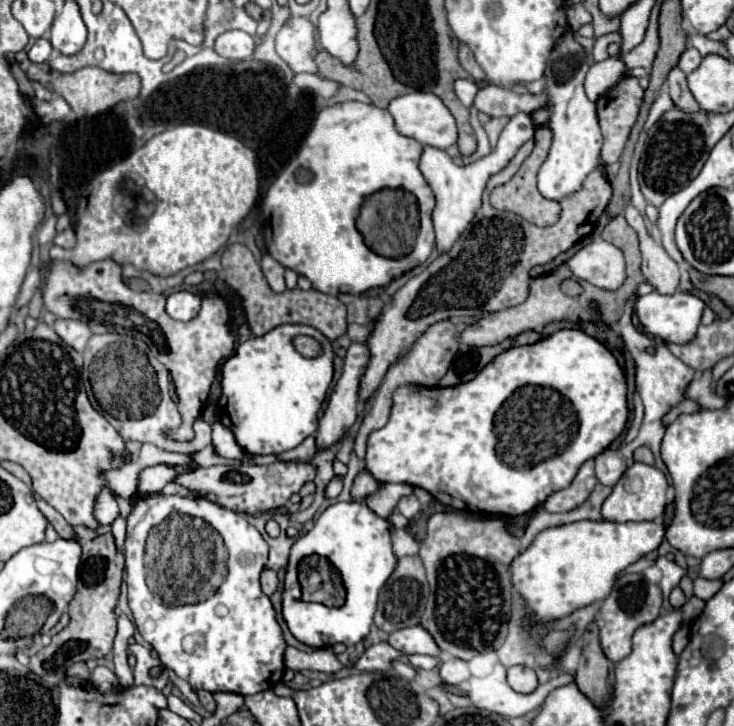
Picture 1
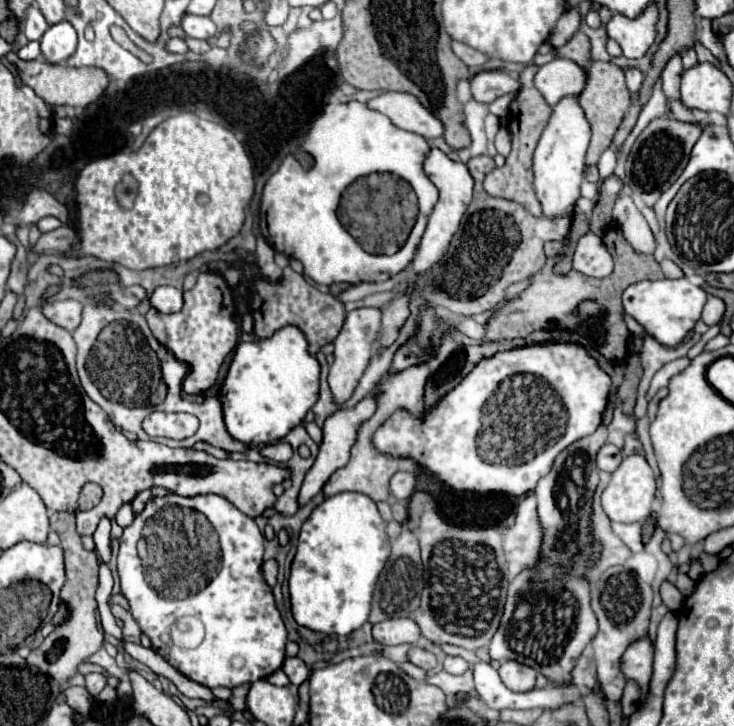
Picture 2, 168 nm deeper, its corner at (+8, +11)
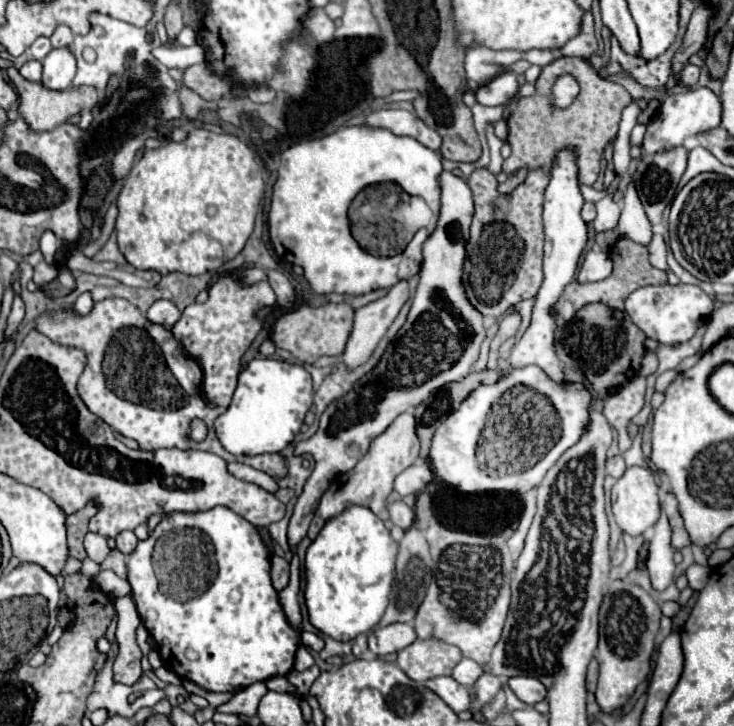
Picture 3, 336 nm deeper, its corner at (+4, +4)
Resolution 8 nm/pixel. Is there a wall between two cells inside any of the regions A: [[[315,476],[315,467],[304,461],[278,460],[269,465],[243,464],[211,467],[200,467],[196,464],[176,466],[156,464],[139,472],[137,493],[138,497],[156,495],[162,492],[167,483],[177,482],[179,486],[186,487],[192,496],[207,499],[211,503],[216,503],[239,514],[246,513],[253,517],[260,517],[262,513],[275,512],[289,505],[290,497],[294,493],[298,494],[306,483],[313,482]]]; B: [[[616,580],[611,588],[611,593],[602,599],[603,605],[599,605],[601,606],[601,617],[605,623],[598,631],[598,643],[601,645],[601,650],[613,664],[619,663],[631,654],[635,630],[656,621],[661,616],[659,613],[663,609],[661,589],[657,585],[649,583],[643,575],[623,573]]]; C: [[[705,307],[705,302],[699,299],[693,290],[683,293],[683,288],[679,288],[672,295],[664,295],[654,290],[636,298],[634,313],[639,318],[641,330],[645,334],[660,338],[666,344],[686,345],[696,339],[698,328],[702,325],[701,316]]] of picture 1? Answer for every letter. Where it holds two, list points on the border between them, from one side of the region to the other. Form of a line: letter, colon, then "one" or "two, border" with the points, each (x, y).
A: two, border (196, 466), (189, 470), (180, 471), (173, 478), (174, 481)
B: one
C: one

